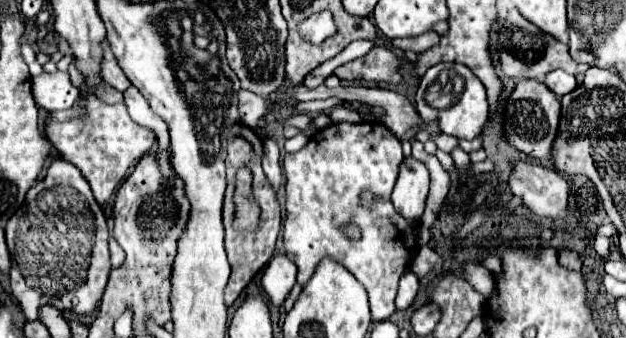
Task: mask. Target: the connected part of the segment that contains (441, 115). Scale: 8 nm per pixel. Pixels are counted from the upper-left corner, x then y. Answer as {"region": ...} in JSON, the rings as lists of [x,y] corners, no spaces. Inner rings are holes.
{"region":[[[442,62],[432,66],[420,80],[416,92],[416,110],[424,122],[436,120],[444,134],[474,140],[488,120],[486,88],[472,74],[472,70],[468,70],[468,66],[456,62]]]}

